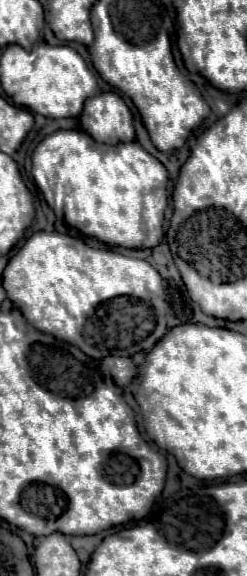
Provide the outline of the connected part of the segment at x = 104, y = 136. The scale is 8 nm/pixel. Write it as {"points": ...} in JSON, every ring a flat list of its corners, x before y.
{"points":[[102,92,84,102,80,116,82,130,102,144,134,140,132,112,116,92]]}

